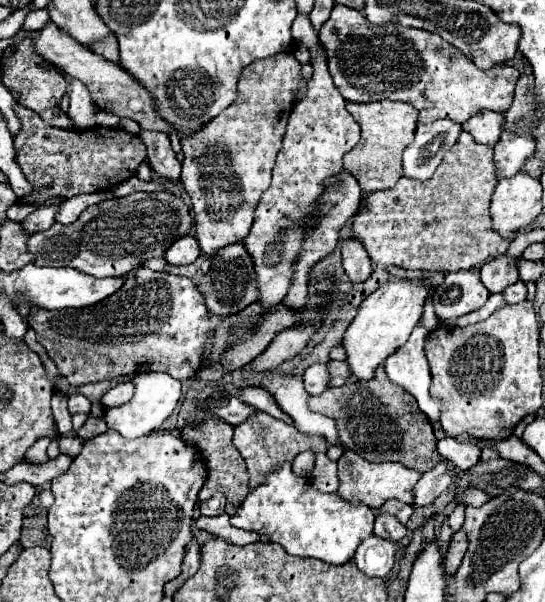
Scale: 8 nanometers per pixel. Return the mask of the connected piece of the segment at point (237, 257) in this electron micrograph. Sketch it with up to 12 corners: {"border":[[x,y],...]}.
{"border":[[243,242],[189,266],[167,266],[199,286],[211,314],[231,316],[259,300]]}

